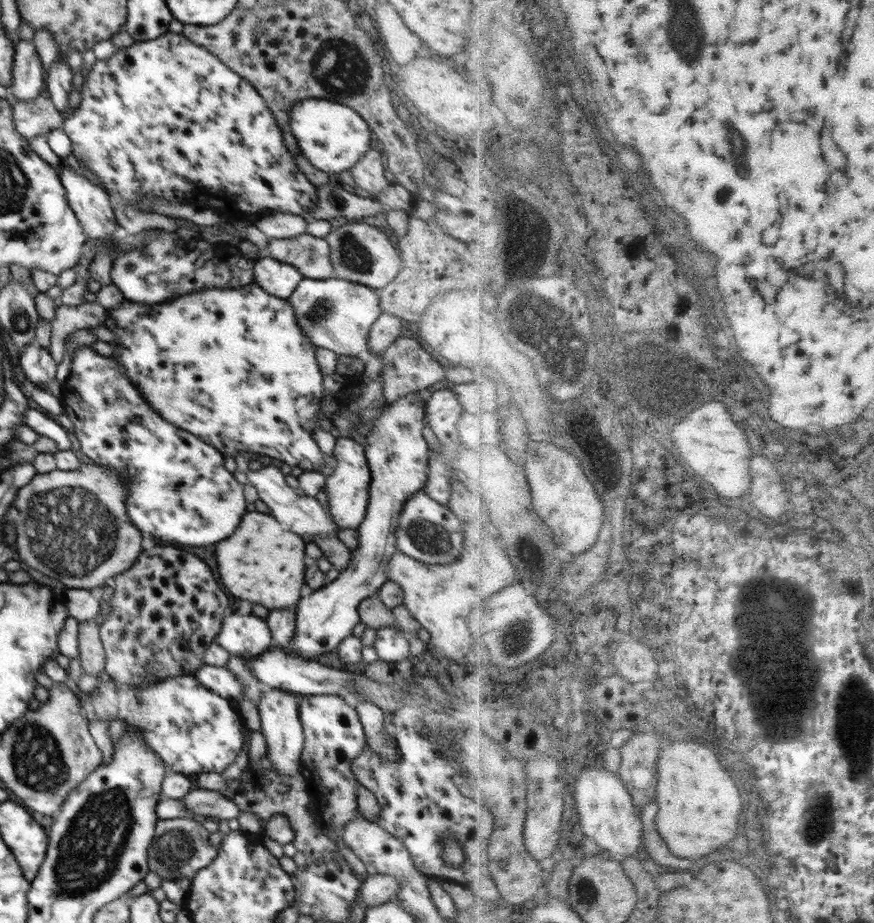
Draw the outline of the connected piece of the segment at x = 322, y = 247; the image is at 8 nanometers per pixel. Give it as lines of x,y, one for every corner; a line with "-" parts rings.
304,234
269,239
266,249
270,251
270,257
295,266
306,278
324,280
334,276
330,247
325,238

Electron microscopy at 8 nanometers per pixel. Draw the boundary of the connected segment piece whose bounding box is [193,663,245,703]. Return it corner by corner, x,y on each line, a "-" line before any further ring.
204,663
193,674
208,690
238,702
245,692
241,680
231,671
224,667
210,666

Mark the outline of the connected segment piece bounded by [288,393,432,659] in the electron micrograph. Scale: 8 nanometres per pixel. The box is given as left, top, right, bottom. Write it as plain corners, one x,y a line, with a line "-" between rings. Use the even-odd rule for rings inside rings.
410,393
396,402
388,403
380,414
371,421
371,428
366,438
368,444
365,446
365,455
371,473
369,486
369,503
367,513
361,525
357,528
359,543
356,552
352,552
349,565
340,571
337,579
327,581
326,584
314,591
306,598
302,598
296,606
295,612
295,635
291,642
290,654
296,657
317,658
326,652
336,650
337,646
352,635
352,629
361,622
358,614
358,605
364,598
376,595
379,588
387,581
387,566
392,555
398,551
397,548
397,526
401,510
405,502
413,492
423,490
428,480
429,462
432,455
424,434
425,405
426,400
417,393

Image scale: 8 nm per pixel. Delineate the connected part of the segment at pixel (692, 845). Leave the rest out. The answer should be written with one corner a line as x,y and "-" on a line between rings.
676,742
674,746
664,744
659,762
659,796
660,813
658,830
671,846
671,849
684,858
704,858
712,856
716,850
730,844
740,830
740,818
744,810
744,798
740,786
734,782
732,774
720,762
712,746
702,746
696,742

